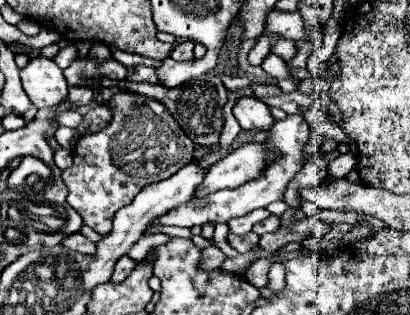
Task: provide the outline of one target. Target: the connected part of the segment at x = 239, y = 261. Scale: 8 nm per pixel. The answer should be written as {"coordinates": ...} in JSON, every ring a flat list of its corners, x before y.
{"coordinates":[[256,245,246,254,241,254,235,258,227,257,222,263,221,268,228,272,241,273,241,271,246,269,246,266,250,262,251,258,261,251,261,248]]}

